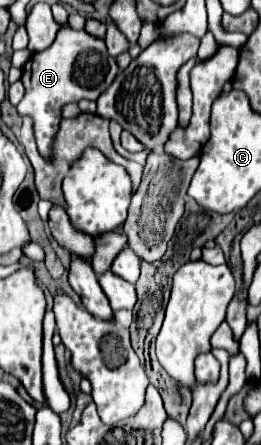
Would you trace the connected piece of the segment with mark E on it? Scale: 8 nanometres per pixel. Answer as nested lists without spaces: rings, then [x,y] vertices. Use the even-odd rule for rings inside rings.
[[[62,27],[56,35],[56,41],[40,51],[34,53],[28,61],[30,67],[24,67],[24,87],[26,95],[22,103],[16,107],[18,115],[28,115],[34,121],[34,137],[38,143],[38,151],[44,159],[52,159],[52,145],[56,133],[60,129],[60,109],[68,103],[78,103],[82,99],[96,101],[114,81],[118,73],[116,59],[108,55],[104,39],[88,35],[88,31],[76,31],[72,27]]]

